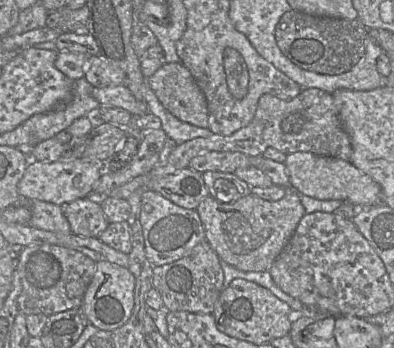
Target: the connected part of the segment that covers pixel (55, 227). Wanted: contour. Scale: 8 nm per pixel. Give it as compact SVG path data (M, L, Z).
M27 201L26 204L31 210L30 226L51 232L72 233L62 207L43 201Z

